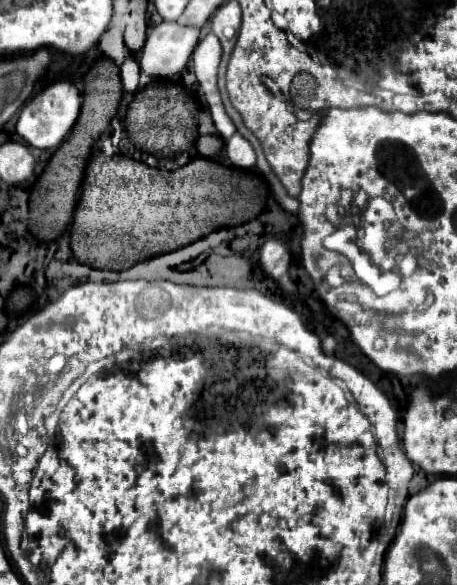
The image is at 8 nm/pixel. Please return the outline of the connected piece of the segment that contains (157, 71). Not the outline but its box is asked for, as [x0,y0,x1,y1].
[138,21,200,79]

